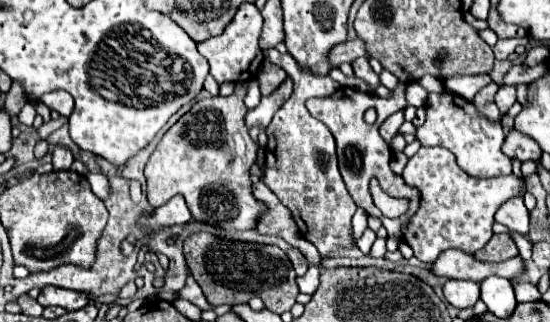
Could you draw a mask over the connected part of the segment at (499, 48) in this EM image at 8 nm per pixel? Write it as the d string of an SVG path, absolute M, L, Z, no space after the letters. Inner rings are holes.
M528 37L511 38L506 41L498 41L492 49L496 59L508 59L508 55L516 49L519 45L526 46L528 44Z

